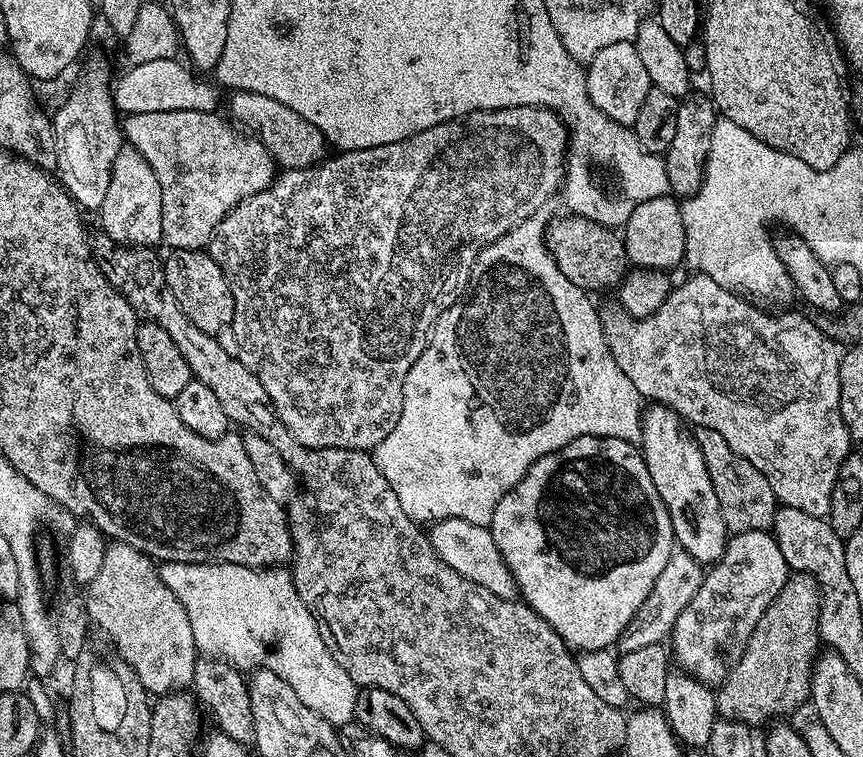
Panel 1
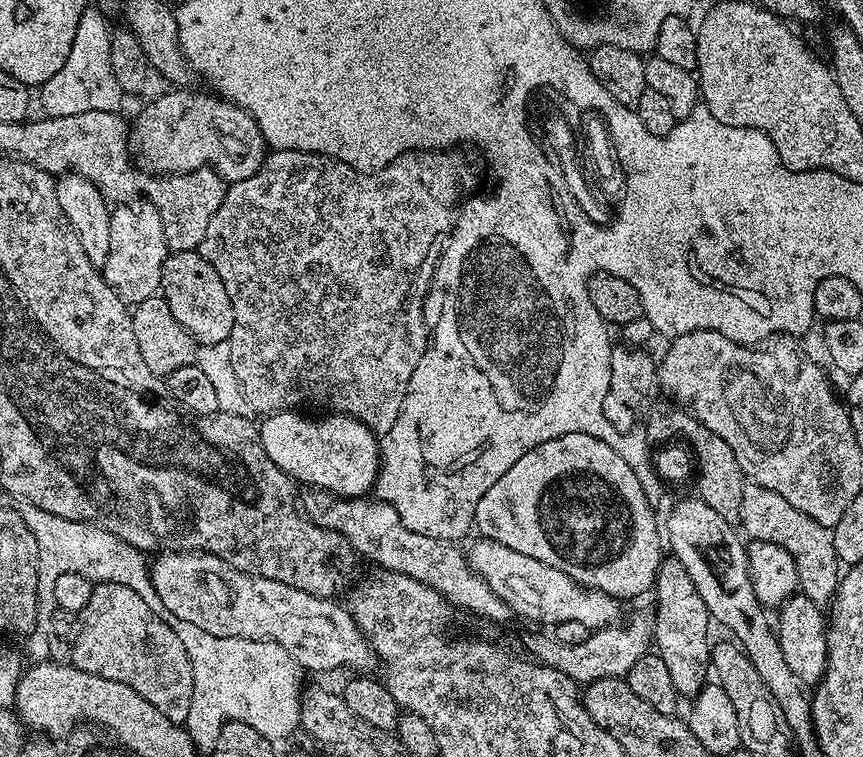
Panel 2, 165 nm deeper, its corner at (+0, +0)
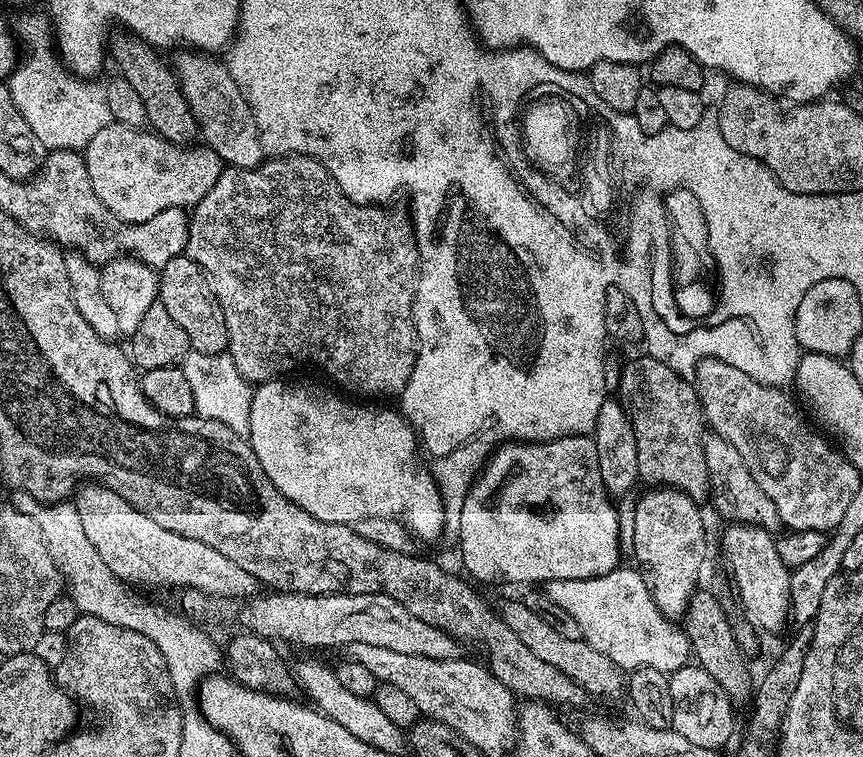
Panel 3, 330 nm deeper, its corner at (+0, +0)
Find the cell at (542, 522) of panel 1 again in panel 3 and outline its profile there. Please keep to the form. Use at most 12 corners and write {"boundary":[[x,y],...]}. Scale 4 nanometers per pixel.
{"boundary":[[591,436],[501,444],[466,494],[467,575],[622,564]]}

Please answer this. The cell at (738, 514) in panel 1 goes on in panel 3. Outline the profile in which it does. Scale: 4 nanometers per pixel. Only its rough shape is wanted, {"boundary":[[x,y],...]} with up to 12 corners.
{"boundary":[[641,354],[618,399],[638,477],[704,502],[706,421],[691,379]]}

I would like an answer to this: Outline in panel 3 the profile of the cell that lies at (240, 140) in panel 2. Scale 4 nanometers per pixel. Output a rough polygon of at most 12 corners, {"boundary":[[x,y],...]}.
{"boundary":[[113,122],[82,149],[123,224],[191,209],[226,165]]}

